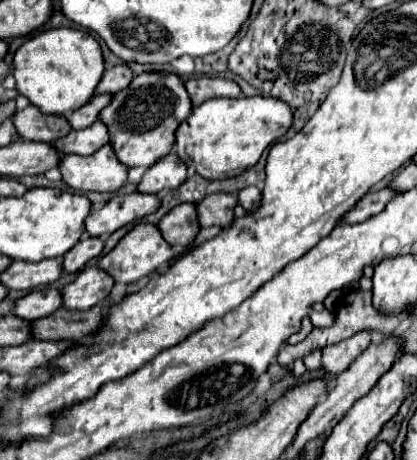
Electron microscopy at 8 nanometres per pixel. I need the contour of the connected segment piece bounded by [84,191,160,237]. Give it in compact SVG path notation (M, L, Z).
M130 193L130 195L116 195L100 209L90 211L86 217L86 233L94 237L110 235L120 227L128 225L130 221L142 219L154 213L160 207L158 195L144 195L144 193Z

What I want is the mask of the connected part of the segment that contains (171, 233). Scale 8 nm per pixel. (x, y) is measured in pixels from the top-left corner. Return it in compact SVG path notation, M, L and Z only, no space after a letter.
M180 203L158 221L158 229L172 247L188 247L200 231L194 203Z

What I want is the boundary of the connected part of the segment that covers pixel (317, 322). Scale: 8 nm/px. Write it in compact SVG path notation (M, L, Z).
M328 309L322 311L322 313L312 311L310 319L312 319L312 325L314 325L314 327L330 327L330 325L334 323L334 317L332 317L332 313L330 313Z

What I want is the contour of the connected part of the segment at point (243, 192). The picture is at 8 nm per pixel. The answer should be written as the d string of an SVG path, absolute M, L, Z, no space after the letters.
M256 185L240 189L240 193L238 193L238 205L242 205L246 211L256 209L260 205L260 189Z

